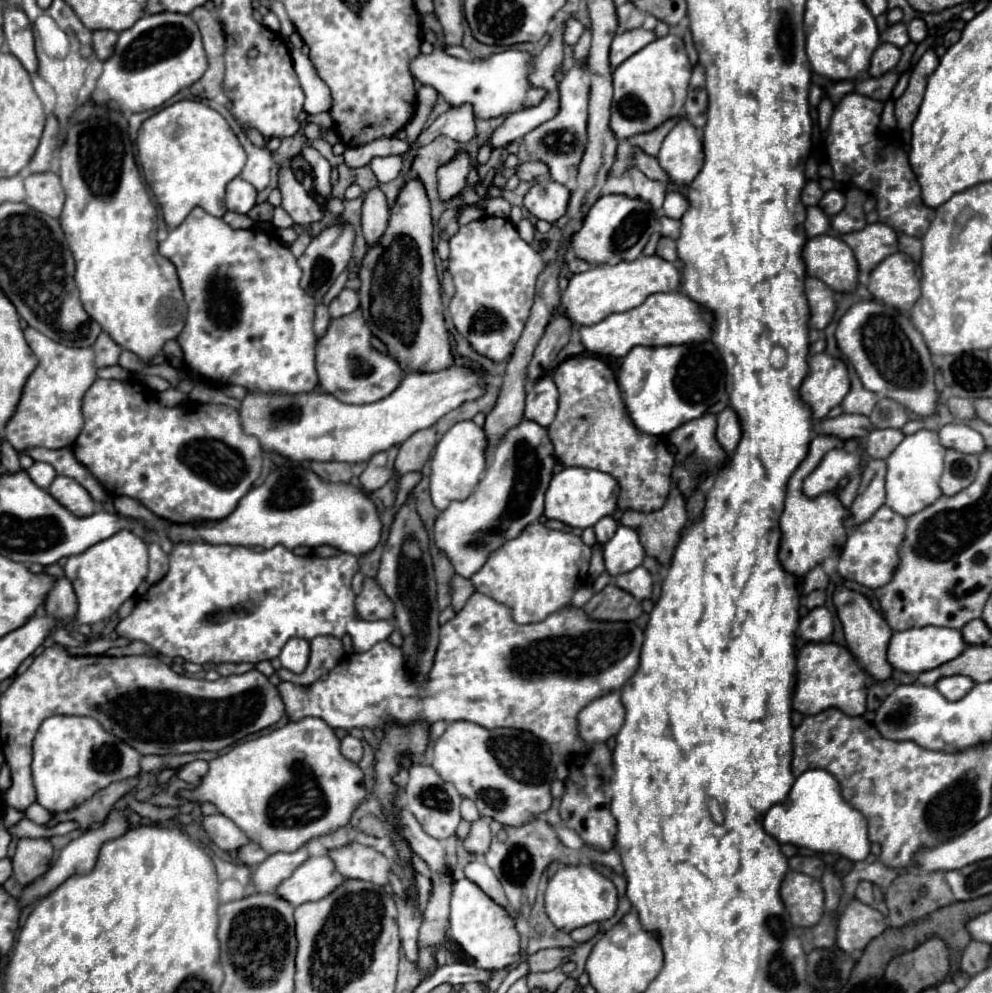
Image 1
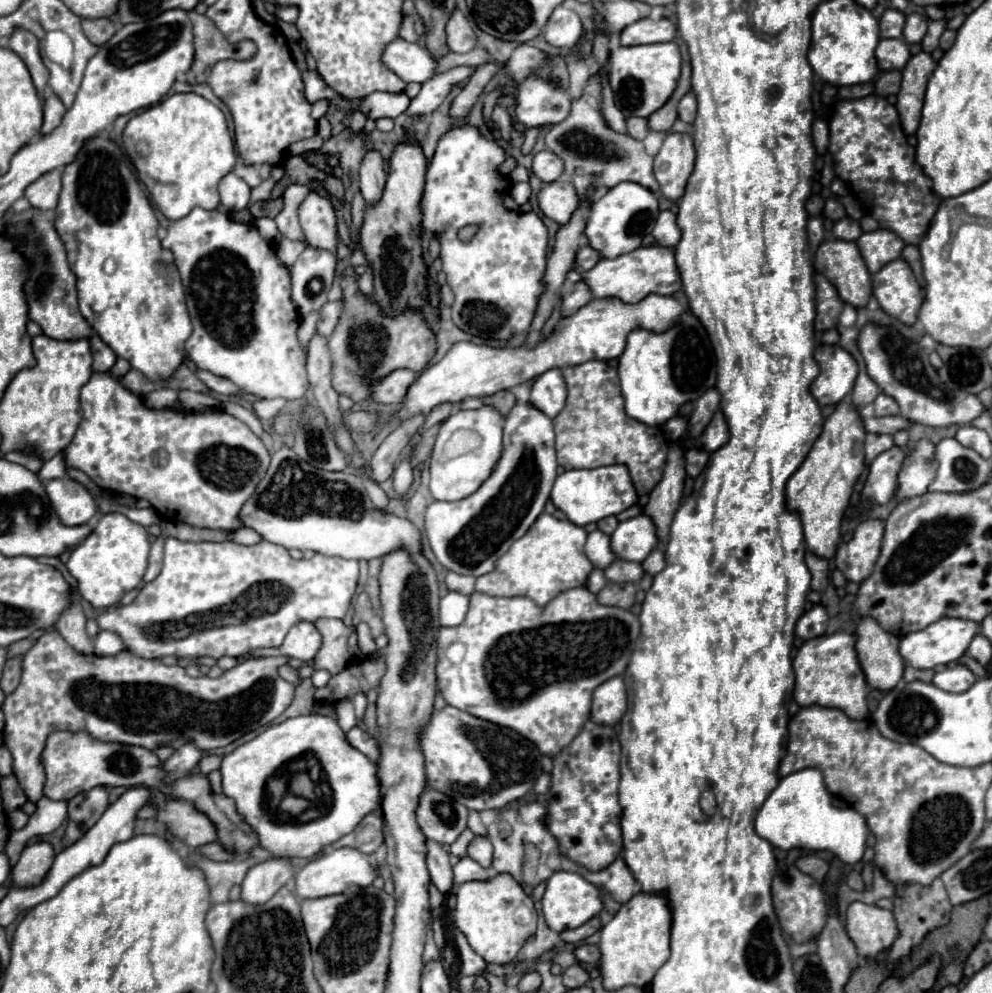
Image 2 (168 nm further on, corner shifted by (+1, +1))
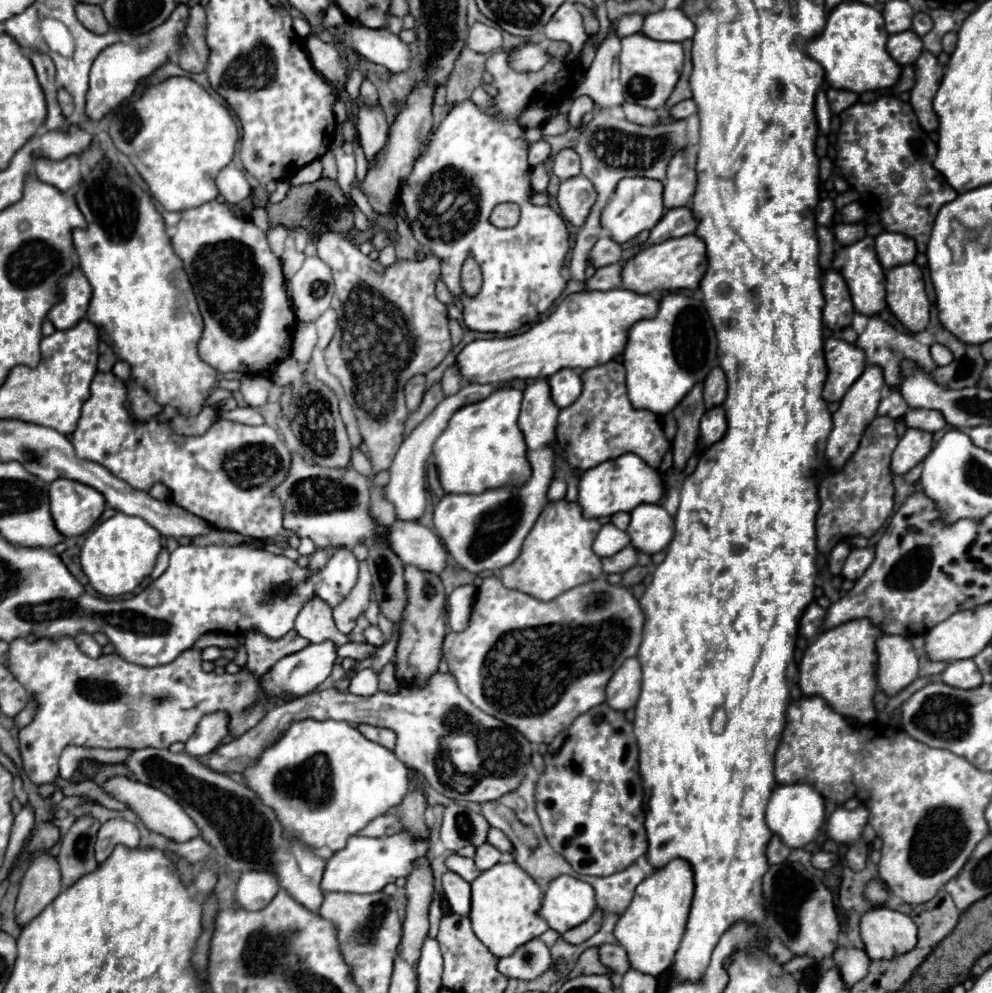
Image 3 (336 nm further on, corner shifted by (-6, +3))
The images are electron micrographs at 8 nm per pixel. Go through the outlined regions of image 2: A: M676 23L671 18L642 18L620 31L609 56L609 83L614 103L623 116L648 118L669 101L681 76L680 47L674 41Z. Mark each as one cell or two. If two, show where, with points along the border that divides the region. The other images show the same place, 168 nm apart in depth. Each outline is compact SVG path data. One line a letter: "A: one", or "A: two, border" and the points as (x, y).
A: two, border (673, 40), (629, 46), (616, 44)

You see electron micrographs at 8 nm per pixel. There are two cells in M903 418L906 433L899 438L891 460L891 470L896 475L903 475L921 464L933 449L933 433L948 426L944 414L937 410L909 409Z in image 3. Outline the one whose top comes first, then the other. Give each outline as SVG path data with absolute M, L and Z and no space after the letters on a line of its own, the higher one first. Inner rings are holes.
M909 409L903 418L907 428L921 429L932 434L948 426L944 414L937 410Z
M906 428L906 433L899 438L898 445L892 453L892 473L903 475L916 465L921 464L933 446L932 432Z

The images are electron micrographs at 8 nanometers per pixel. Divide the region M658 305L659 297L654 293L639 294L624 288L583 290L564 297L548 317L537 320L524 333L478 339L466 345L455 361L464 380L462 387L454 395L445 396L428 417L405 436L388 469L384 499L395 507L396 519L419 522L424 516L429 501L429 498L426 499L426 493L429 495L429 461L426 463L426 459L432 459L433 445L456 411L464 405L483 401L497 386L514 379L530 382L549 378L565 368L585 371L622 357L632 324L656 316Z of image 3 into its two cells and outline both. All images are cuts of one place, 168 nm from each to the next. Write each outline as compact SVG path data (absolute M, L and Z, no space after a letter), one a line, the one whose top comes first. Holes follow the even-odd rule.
M624 288L608 291L583 290L579 293L572 293L572 295L564 297L548 317L541 321L537 320L524 333L472 341L459 353L455 364L460 368L460 374L464 381L495 384L496 386L514 379L530 382L549 378L560 369L565 368L585 371L590 367L596 367L596 365L608 363L614 358L622 357L628 339L628 330L632 324L641 319L650 319L652 316L656 316L658 305L658 295L654 293L639 294Z
M464 381L462 387L454 395L445 396L436 408L429 413L426 419L423 419L419 425L405 436L404 441L400 444L396 456L392 461L389 472L388 484L383 488L384 499L395 507L396 519L400 521L416 521L424 516L428 506L429 498L426 499L426 493L429 495L427 483L427 470L429 461L432 459L433 445L447 427L452 415L459 411L464 405L478 403L489 397L495 391L495 384L481 384L470 381Z

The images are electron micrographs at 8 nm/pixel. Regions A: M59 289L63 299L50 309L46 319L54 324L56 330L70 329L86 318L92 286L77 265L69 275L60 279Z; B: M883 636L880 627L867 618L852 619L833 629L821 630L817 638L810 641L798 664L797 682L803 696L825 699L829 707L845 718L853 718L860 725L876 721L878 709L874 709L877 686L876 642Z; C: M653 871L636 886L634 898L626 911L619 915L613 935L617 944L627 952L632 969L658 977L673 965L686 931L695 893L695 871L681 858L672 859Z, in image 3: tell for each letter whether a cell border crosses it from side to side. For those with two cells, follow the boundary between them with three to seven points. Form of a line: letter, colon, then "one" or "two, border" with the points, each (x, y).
A: one
B: one
C: one

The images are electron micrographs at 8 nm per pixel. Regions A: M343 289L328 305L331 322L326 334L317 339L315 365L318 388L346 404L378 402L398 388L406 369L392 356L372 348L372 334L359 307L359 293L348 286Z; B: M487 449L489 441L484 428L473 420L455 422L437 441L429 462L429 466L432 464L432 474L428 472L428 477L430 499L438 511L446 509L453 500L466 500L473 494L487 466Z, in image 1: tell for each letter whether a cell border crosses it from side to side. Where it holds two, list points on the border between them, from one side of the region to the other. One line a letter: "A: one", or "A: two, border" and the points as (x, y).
A: two, border (358, 307), (350, 313), (331, 319)
B: one

